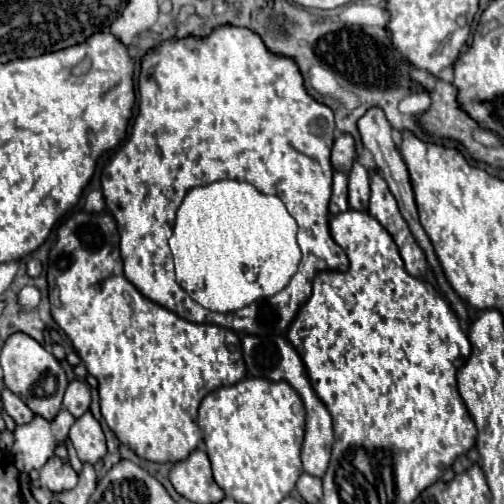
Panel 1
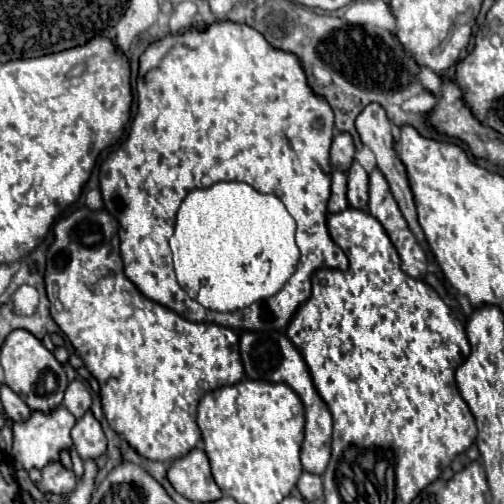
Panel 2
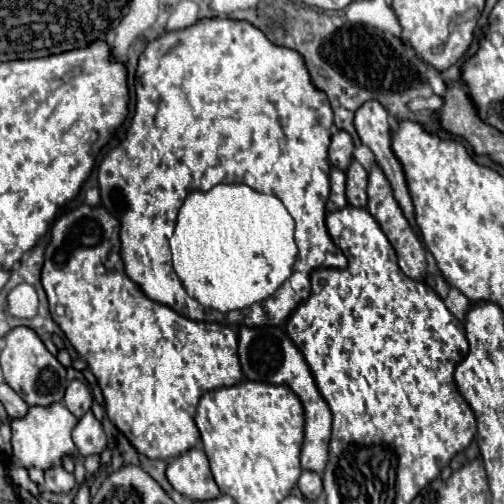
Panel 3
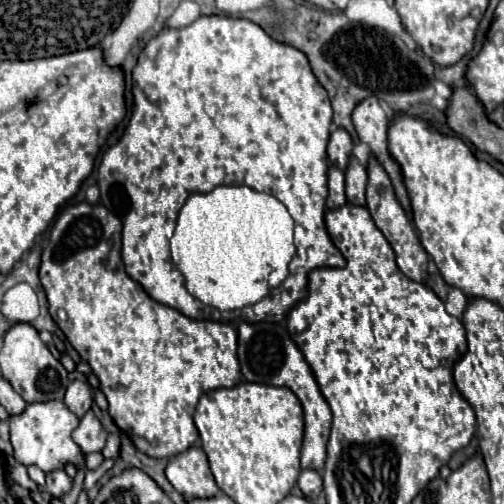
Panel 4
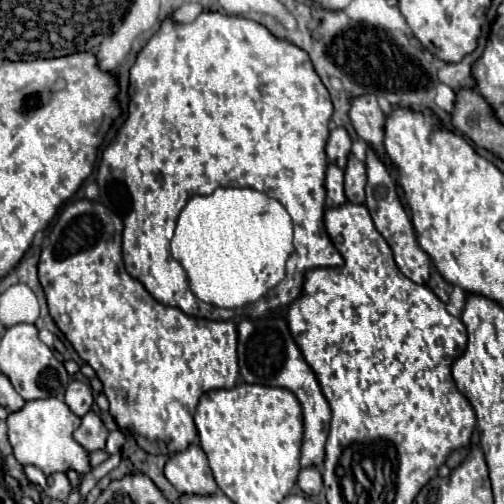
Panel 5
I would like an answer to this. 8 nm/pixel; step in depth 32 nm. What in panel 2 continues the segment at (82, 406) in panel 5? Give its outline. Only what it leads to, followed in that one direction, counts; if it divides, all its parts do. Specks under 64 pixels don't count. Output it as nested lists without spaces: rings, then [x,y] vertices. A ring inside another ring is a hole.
[[[74,380],[74,382],[70,382],[68,388],[66,388],[66,394],[64,394],[62,404],[64,404],[76,418],[80,418],[80,416],[84,416],[84,412],[88,412],[90,404],[92,404],[92,396],[90,396],[88,388],[86,388],[82,382]]]

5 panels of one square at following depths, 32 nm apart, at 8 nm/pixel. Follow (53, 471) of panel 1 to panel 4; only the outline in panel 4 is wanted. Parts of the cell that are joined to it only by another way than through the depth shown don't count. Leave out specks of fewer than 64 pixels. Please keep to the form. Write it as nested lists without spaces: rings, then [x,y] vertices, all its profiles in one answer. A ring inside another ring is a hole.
[[[64,470],[46,474],[46,492],[50,492],[52,496],[58,498],[58,496],[70,492],[70,488],[72,488],[72,478]]]

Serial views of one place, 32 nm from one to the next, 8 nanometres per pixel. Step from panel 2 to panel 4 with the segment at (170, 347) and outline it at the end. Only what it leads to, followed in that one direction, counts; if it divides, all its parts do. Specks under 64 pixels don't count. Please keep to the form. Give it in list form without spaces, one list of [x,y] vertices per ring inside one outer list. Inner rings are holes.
[[[82,202],[82,204],[76,204],[72,208],[66,208],[58,220],[54,222],[52,230],[50,230],[50,238],[48,238],[48,244],[42,252],[42,266],[40,266],[40,282],[46,290],[46,296],[48,296],[48,304],[50,304],[50,316],[54,318],[54,322],[60,326],[60,330],[66,334],[68,342],[74,346],[74,350],[90,364],[92,372],[98,376],[100,380],[100,388],[108,400],[108,414],[110,418],[114,420],[114,424],[124,430],[134,446],[152,456],[152,458],[170,458],[172,454],[180,454],[184,450],[188,450],[196,440],[198,440],[198,428],[192,420],[194,416],[194,410],[196,410],[196,404],[200,400],[200,396],[204,394],[204,390],[216,390],[216,388],[232,388],[240,382],[242,374],[240,374],[240,364],[238,364],[238,356],[236,356],[236,342],[238,342],[238,334],[236,330],[230,326],[230,324],[222,324],[222,322],[208,322],[208,320],[192,320],[192,318],[186,318],[184,314],[180,314],[178,310],[170,308],[170,306],[164,306],[156,300],[152,300],[138,282],[134,282],[126,270],[124,270],[124,264],[122,264],[122,258],[120,258],[120,232],[122,232],[122,222],[112,214],[108,212],[104,206],[100,204],[88,204],[88,202]]]

